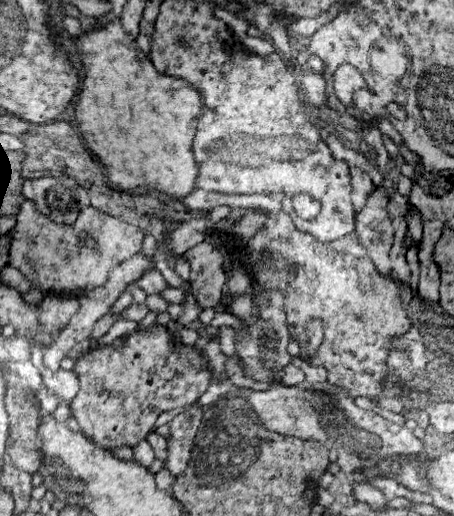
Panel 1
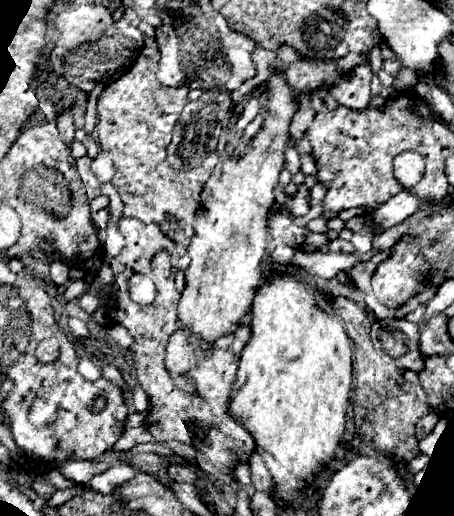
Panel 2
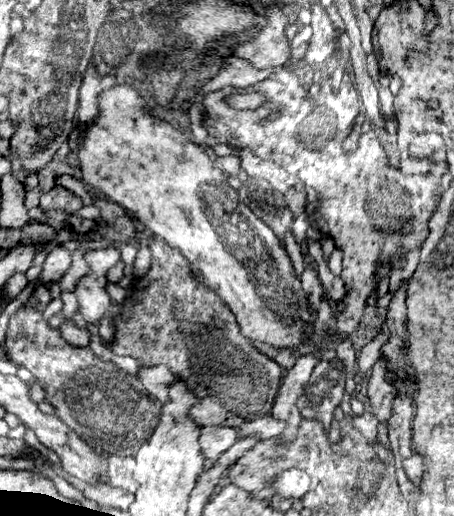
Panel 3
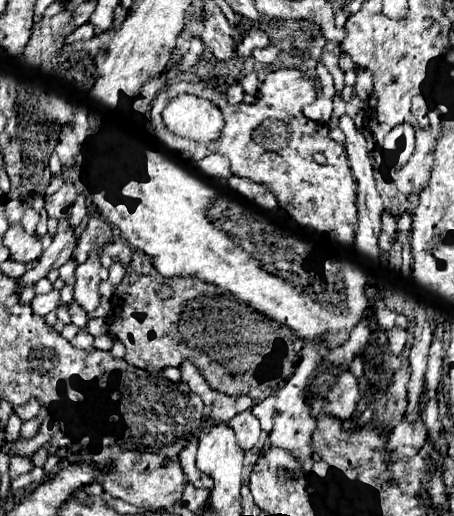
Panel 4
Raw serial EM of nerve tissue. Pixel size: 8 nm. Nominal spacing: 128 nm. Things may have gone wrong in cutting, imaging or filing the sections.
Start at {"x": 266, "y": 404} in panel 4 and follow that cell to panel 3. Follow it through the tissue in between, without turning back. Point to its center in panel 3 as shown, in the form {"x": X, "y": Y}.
{"x": 269, "y": 427}

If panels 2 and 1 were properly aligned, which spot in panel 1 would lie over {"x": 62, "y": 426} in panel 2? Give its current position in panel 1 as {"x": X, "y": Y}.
{"x": 367, "y": 48}

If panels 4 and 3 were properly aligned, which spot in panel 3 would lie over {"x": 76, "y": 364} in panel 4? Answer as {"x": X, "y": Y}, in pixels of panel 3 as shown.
{"x": 55, "y": 345}

